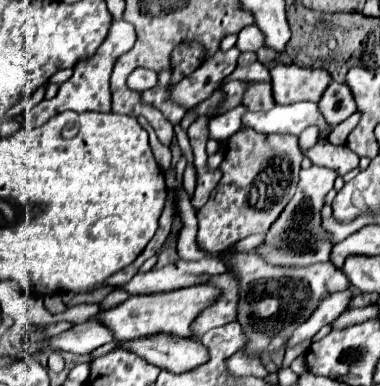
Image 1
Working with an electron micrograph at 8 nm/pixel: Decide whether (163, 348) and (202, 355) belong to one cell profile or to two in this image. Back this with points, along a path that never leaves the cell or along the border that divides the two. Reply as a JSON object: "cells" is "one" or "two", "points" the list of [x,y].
{"cells":"one","points":[[165,346]]}

